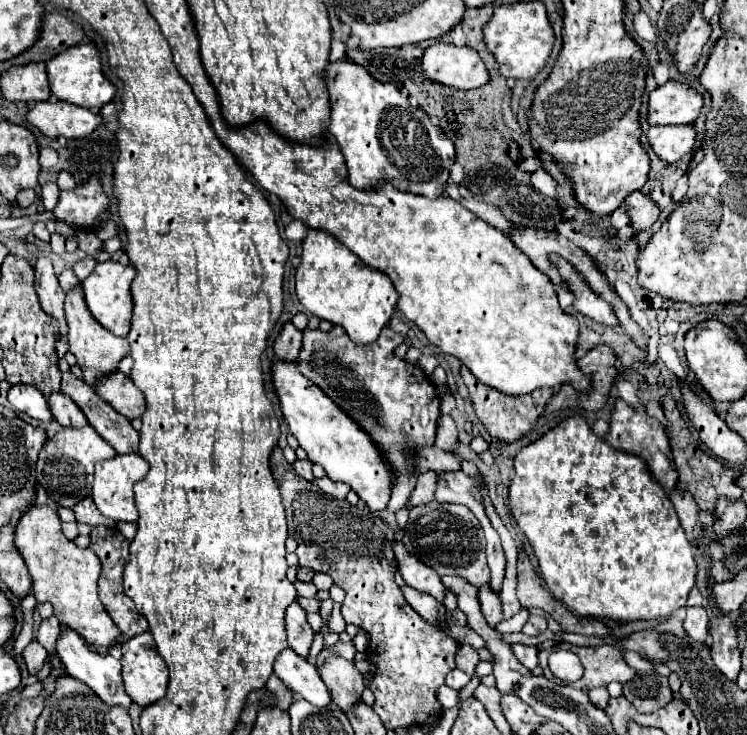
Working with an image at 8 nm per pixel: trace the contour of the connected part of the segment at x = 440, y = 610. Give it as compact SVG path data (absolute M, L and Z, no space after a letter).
M403 586L401 588L407 602L411 604L411 608L421 614L427 622L431 624L445 624L445 608L441 604L437 604L431 594L421 594L421 590L415 590L411 586Z

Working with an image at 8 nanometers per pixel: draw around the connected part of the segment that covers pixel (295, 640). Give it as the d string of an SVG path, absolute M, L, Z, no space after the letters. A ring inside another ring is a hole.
M293 602L287 612L285 612L285 622L287 622L287 642L289 646L303 658L309 656L311 644L313 644L313 628L309 626L305 618L305 610Z

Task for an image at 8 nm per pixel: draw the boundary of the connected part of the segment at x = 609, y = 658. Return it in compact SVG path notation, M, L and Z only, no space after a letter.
M561 644L567 646L571 652L575 652L585 668L585 674L579 682L573 686L577 688L595 688L595 686L607 686L609 682L629 682L635 676L635 668L631 668L623 660L623 652L617 646L571 646L571 644Z

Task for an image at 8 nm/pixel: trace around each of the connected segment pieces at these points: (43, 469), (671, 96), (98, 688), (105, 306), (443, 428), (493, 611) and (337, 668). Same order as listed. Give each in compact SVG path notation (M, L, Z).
M93 426L83 428L61 428L51 440L45 442L43 450L39 452L37 462L37 486L41 486L49 498L65 508L73 508L83 498L91 496L91 482L93 482L93 468L99 460L115 458L115 450L107 444Z
M669 80L649 94L649 118L651 126L657 124L693 124L703 108L703 96L679 82Z
M61 630L59 638L57 638L57 656L61 658L63 666L67 668L67 674L85 682L95 694L99 694L99 698L103 698L103 702L107 702L109 706L123 706L129 708L131 706L131 698L123 688L123 678L121 678L121 662L117 658L109 656L101 656L97 652L93 652L85 640L75 632L75 630Z
M101 262L95 266L95 270L89 274L89 278L83 280L83 292L87 298L87 306L97 322L101 322L105 328L109 328L115 336L125 338L129 334L131 326L131 314L133 314L133 298L131 298L131 282L135 278L135 268L121 262Z
M441 416L439 426L437 426L437 440L435 446L441 450L451 450L457 442L457 428L451 416Z
M481 586L479 588L479 602L481 602L481 612L483 612L487 624L491 628L497 628L497 624L503 620L499 596L489 586Z
M333 656L319 668L319 674L333 698L333 704L339 706L339 710L345 710L347 714L361 702L363 676L353 662Z

